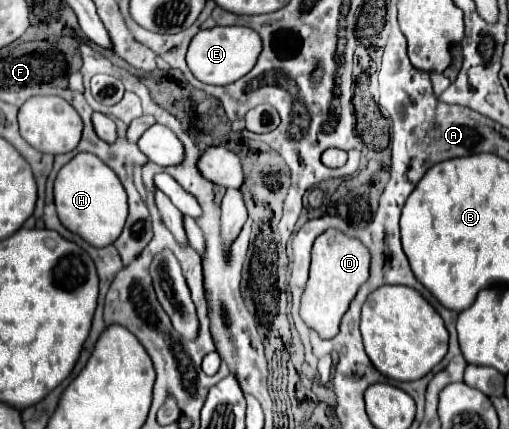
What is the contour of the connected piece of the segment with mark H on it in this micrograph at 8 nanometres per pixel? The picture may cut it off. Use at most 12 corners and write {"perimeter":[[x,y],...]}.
{"perimeter":[[92,153],[60,169],[62,225],[94,247],[128,217],[118,175]]}

